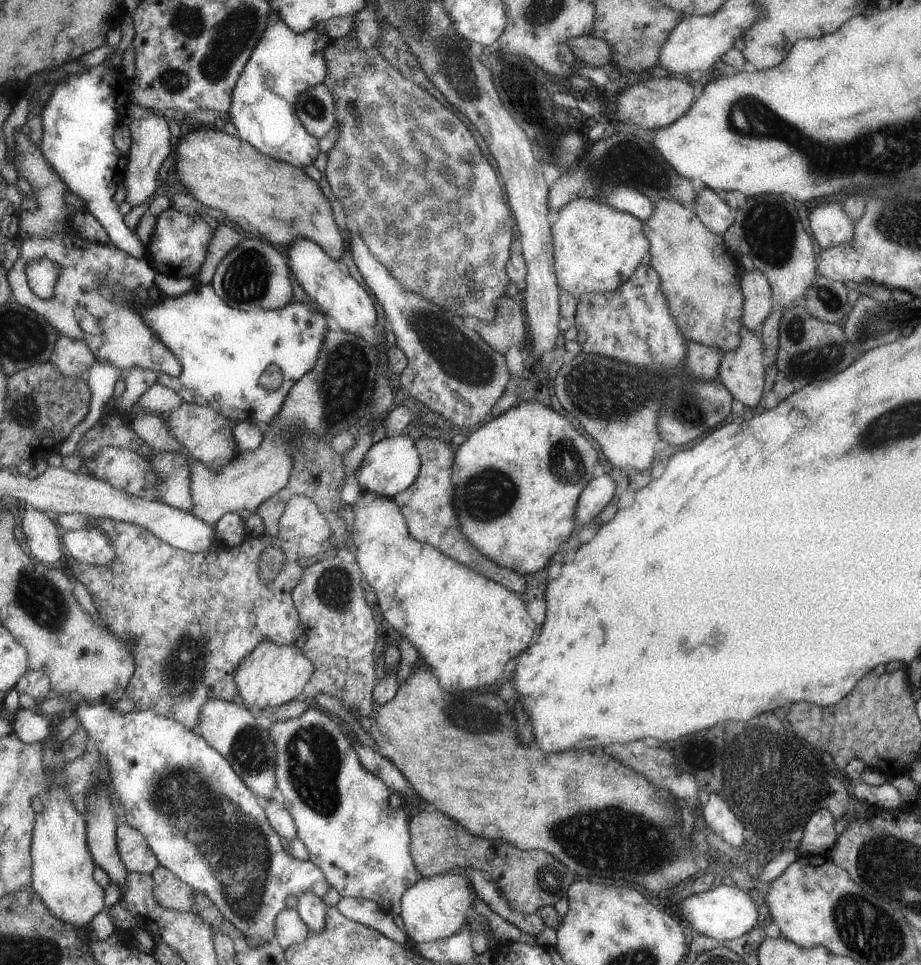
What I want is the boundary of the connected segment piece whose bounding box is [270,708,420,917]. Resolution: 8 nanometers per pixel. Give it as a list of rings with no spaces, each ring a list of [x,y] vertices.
[[[310,708],[297,718],[272,723],[270,734],[275,744],[276,786],[282,794],[282,804],[296,823],[297,838],[305,844],[309,860],[323,869],[328,882],[340,896],[373,900],[395,917],[402,912],[404,892],[420,880],[411,855],[408,816],[404,810],[390,808],[389,786],[360,761],[345,727],[324,713]]]

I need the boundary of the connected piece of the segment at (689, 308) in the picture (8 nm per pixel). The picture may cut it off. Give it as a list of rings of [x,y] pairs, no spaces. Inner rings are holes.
[[[654,199],[654,210],[643,220],[643,231],[651,246],[647,260],[661,276],[661,284],[668,297],[669,308],[675,316],[686,341],[723,349],[724,353],[741,344],[743,327],[743,289],[738,278],[738,266],[732,262],[732,254],[724,246],[722,235],[712,232],[700,217],[680,201]]]

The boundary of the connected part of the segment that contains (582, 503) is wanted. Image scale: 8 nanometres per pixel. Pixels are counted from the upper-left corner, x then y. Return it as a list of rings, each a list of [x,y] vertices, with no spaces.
[[[594,476],[591,483],[584,488],[584,496],[581,495],[576,504],[576,523],[587,525],[599,516],[614,497],[616,487],[610,476]]]

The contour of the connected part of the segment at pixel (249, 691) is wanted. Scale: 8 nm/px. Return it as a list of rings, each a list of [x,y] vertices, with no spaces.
[[[263,641],[251,655],[247,655],[239,663],[235,671],[235,684],[238,694],[249,709],[258,706],[262,710],[294,701],[303,693],[314,673],[315,666],[312,666],[310,658],[302,654],[302,650],[295,644],[278,645],[271,641]]]

